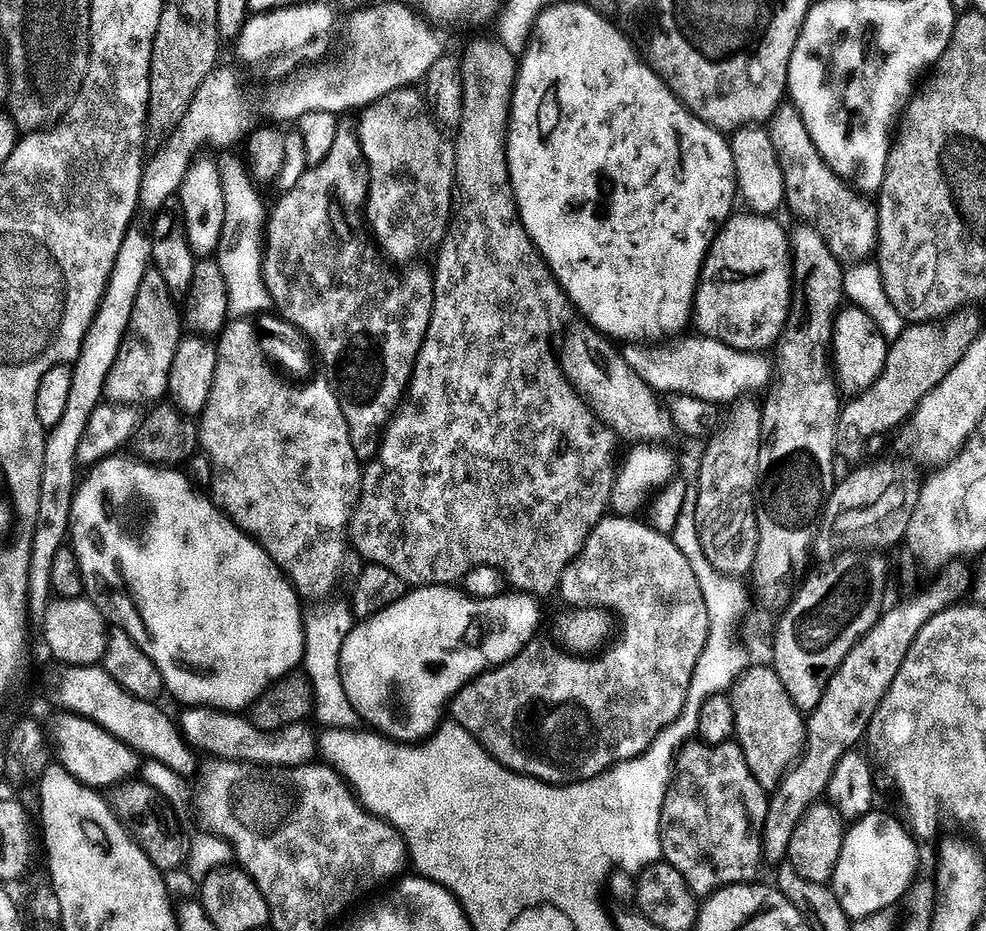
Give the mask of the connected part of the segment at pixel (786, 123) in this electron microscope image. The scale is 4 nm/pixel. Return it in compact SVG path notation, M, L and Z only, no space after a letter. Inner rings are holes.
M784 102L776 110L780 116L774 112L770 116L776 122L776 145L772 151L777 164L784 160L778 166L781 174L788 172L788 178L784 181L787 207L792 207L800 215L799 219L812 227L834 253L850 251L852 240L858 239L860 232L852 228L852 204L844 194L845 185L833 176L831 167L821 160L820 149L812 143L804 119L795 107Z

